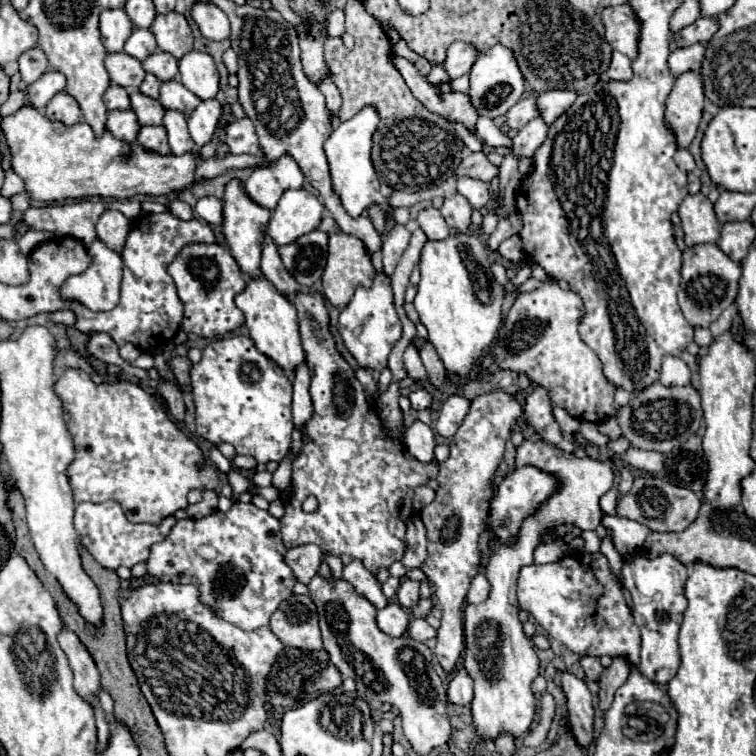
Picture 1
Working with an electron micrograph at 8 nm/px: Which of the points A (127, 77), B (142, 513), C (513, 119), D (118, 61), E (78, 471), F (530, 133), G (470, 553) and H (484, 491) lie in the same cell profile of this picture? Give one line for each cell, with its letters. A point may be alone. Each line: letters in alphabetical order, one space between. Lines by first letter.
A D
B E
C
F
G H

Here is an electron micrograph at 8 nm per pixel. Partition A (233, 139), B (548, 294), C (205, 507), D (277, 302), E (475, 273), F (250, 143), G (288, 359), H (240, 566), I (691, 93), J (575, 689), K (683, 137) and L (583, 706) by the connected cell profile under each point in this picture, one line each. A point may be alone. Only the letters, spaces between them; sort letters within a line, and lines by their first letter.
A F
B
C
D G
E
H
I K
J L

